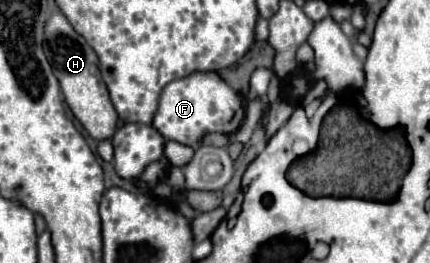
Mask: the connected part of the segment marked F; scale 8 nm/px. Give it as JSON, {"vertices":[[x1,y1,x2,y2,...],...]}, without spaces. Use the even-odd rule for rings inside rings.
{"vertices":[[194,73,164,87,154,117,154,127,164,133,166,139,194,147,206,133,234,133,238,127,238,113,242,115,242,103,238,103,238,95,218,73]]}

